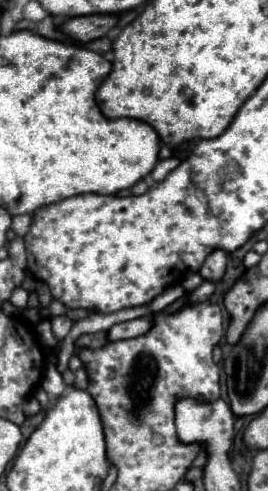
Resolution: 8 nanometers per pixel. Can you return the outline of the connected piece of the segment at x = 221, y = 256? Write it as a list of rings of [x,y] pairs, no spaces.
[[[216,248],[212,254],[208,254],[208,258],[204,260],[202,268],[200,268],[200,276],[206,280],[220,280],[226,268],[226,252]]]

